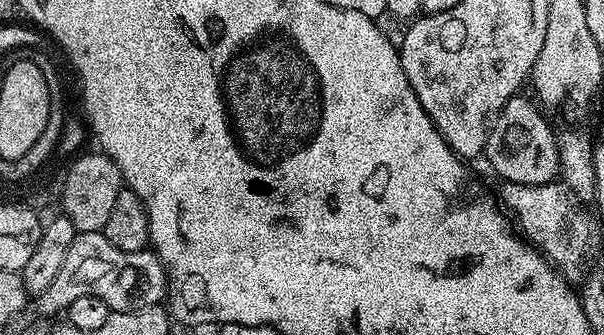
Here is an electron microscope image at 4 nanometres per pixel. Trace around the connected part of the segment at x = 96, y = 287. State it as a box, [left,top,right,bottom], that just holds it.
[36,231,168,316]

